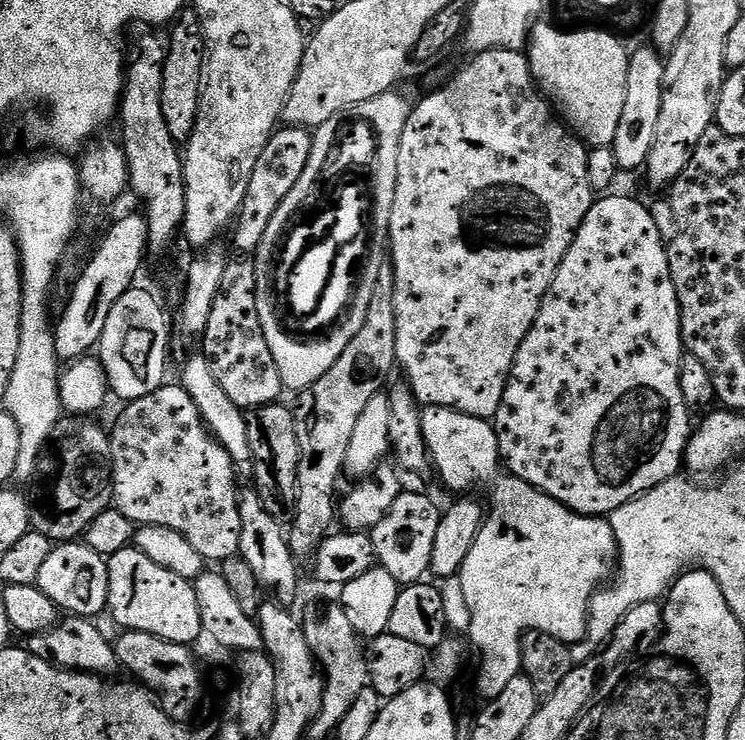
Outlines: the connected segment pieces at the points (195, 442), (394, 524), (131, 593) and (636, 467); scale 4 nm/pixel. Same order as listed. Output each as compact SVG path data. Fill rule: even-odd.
M165 382L161 388L138 398L110 428L112 438L112 503L134 526L153 524L178 530L206 562L219 562L239 553L240 492L236 488L238 473L230 454L208 431L198 406L179 383Z
M401 491L400 497L390 506L386 518L370 530L376 562L401 586L419 584L431 573L434 558L434 541L438 535L441 505L436 505L424 492Z
M129 546L107 557L108 577L110 586L108 587L108 607L107 611L112 612L112 616L121 625L121 629L130 632L145 632L154 634L166 642L175 644L195 645L197 638L202 635L204 627L202 618L198 614L198 598L193 581L186 578L178 578L170 570L158 566L158 562L150 562L146 554L142 554L135 546Z
M608 194L597 199L586 214L582 226L576 231L570 250L566 250L566 258L562 258L554 274L554 282L550 282L550 290L546 290L544 301L538 310L538 318L534 318L534 326L530 326L526 338L522 338L522 346L518 346L518 354L514 358L514 366L506 382L504 404L498 406L494 417L500 458L503 467L511 475L522 478L522 482L542 490L550 498L562 502L562 506L578 514L601 518L618 510L618 506L632 503L643 492L649 492L654 486L677 475L684 464L684 451L688 449L688 438L694 431L694 420L692 424L691 418L688 417L690 415L688 403L682 398L680 360L686 355L686 349L680 333L678 294L674 290L670 262L666 258L662 234L654 222L652 209L647 203L639 204L628 196L612 195L616 194Z

